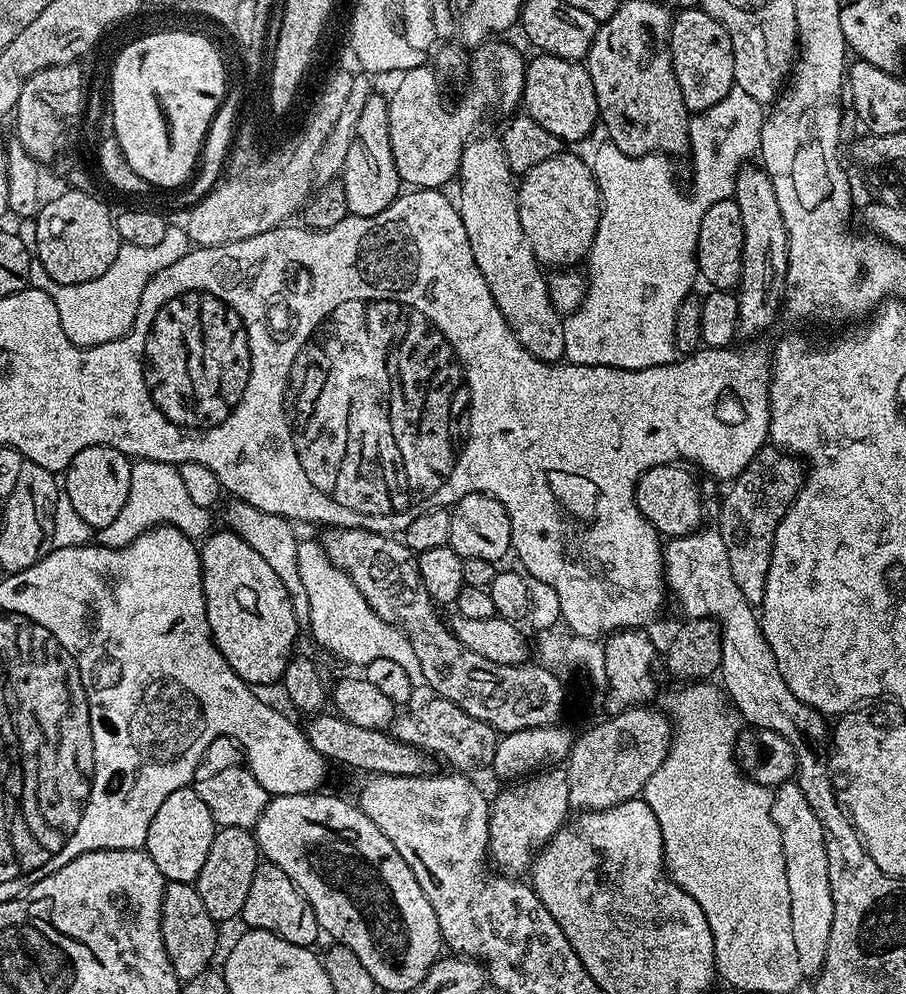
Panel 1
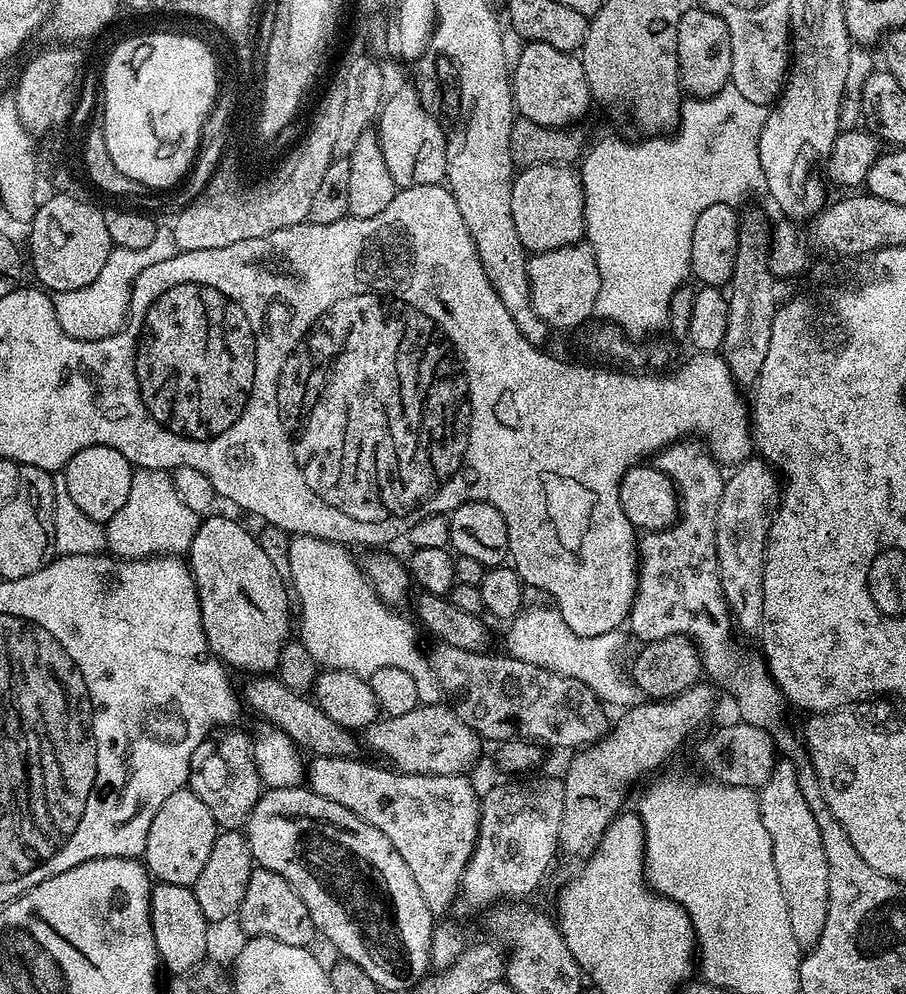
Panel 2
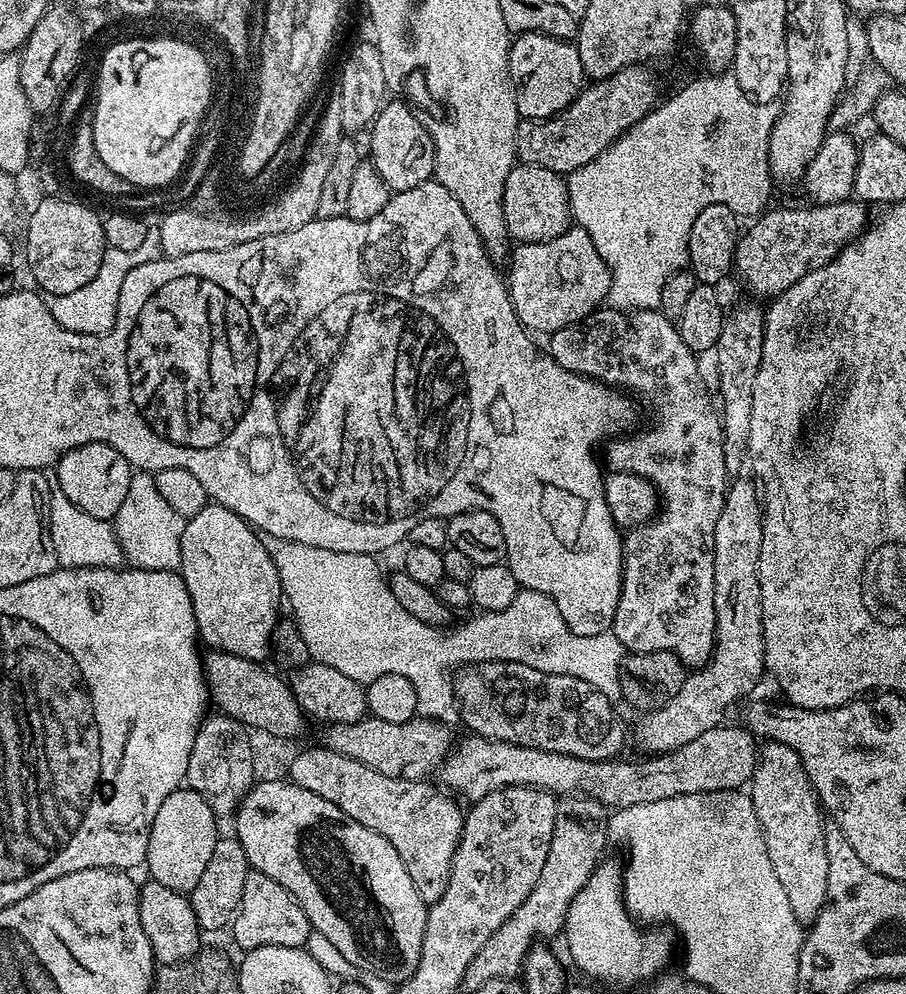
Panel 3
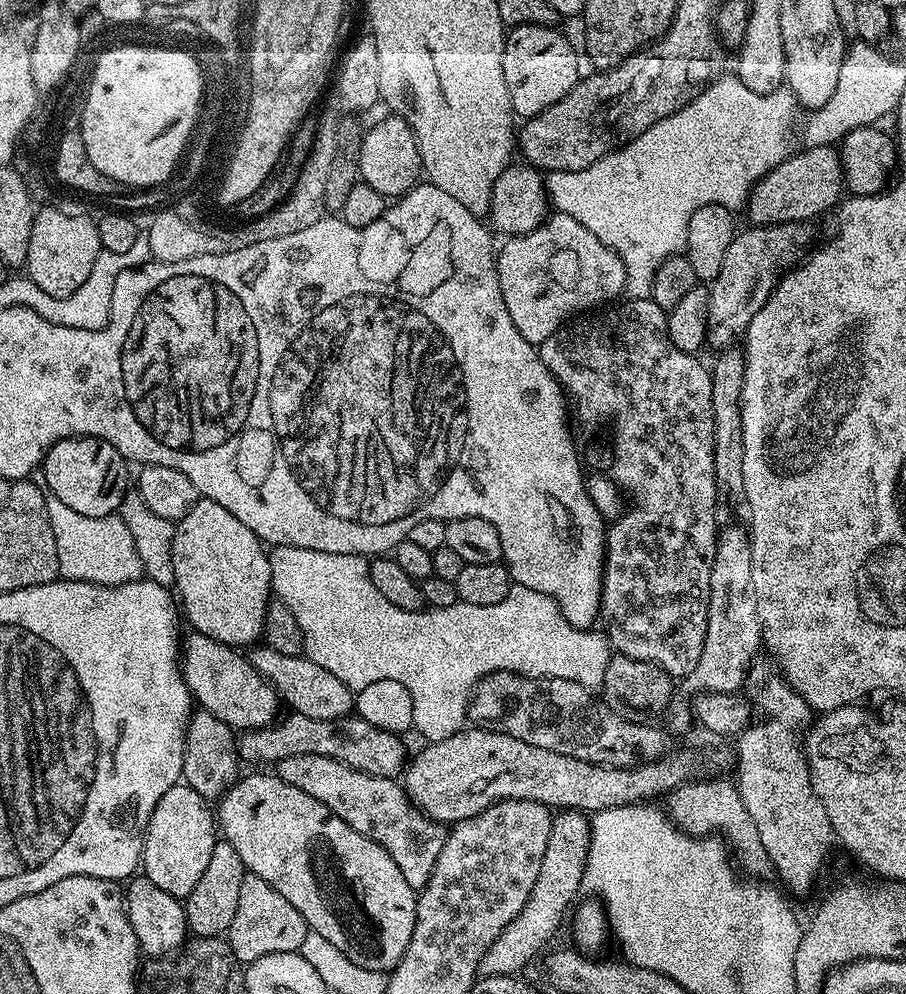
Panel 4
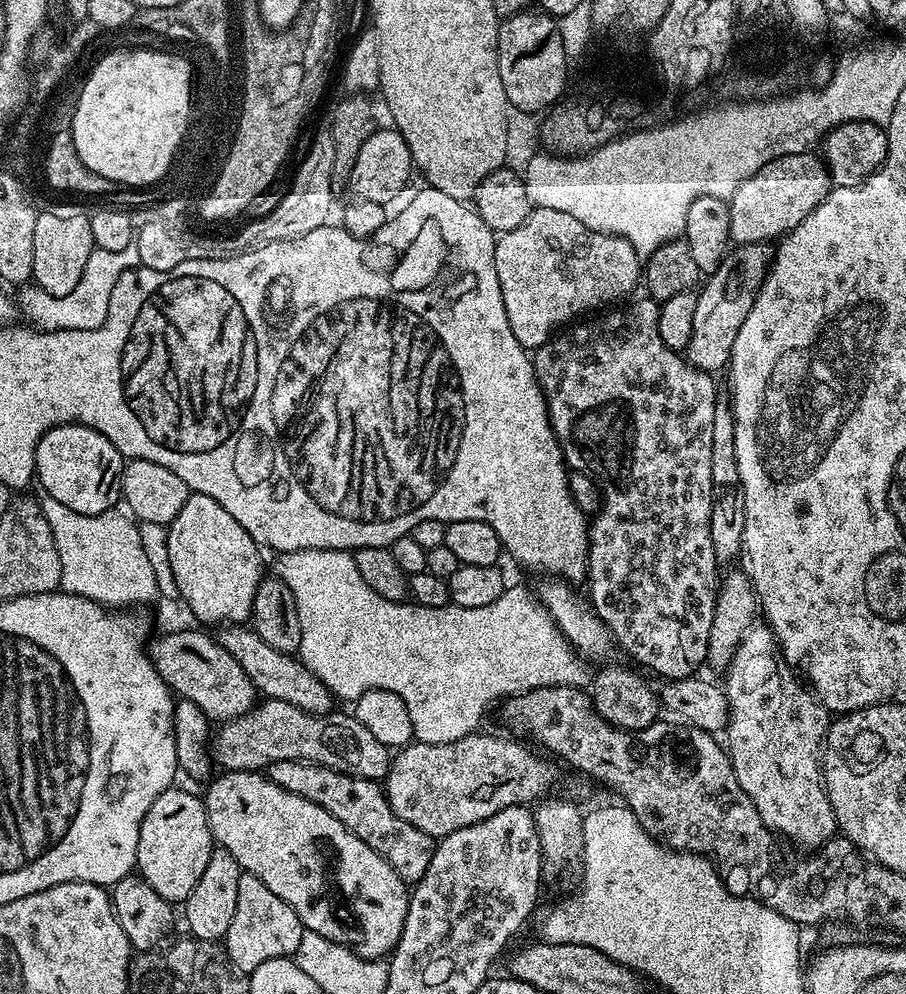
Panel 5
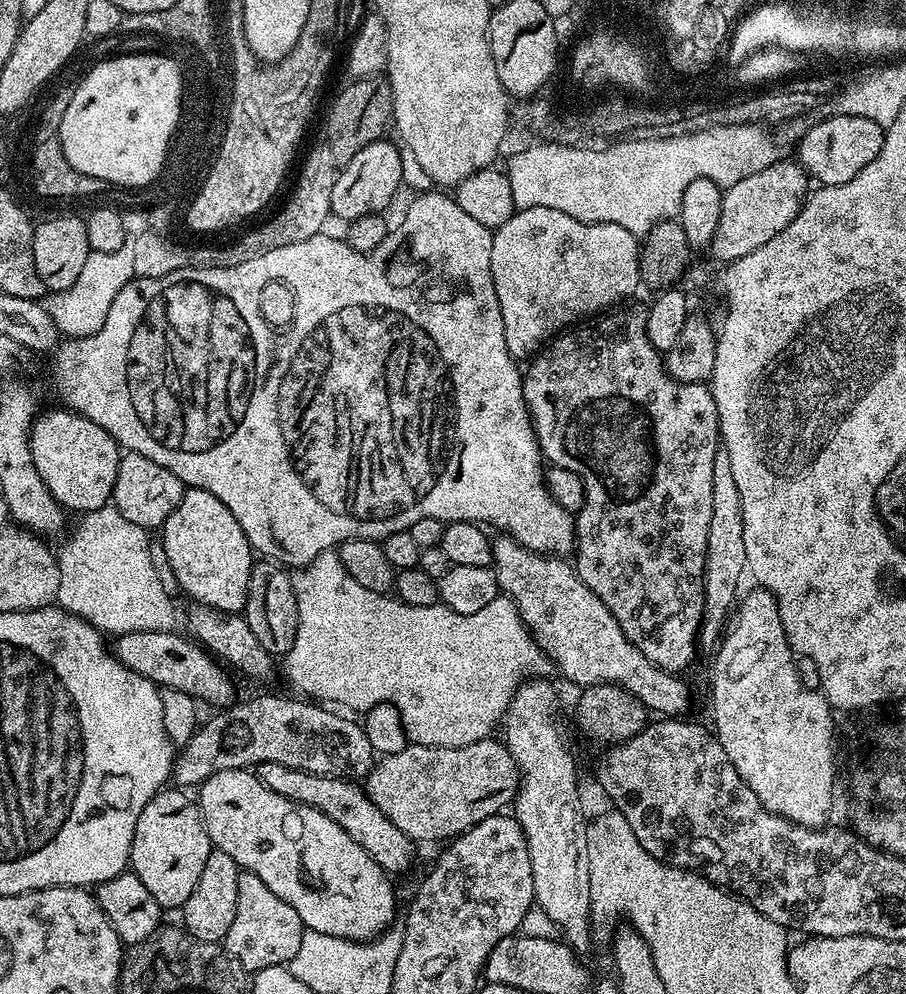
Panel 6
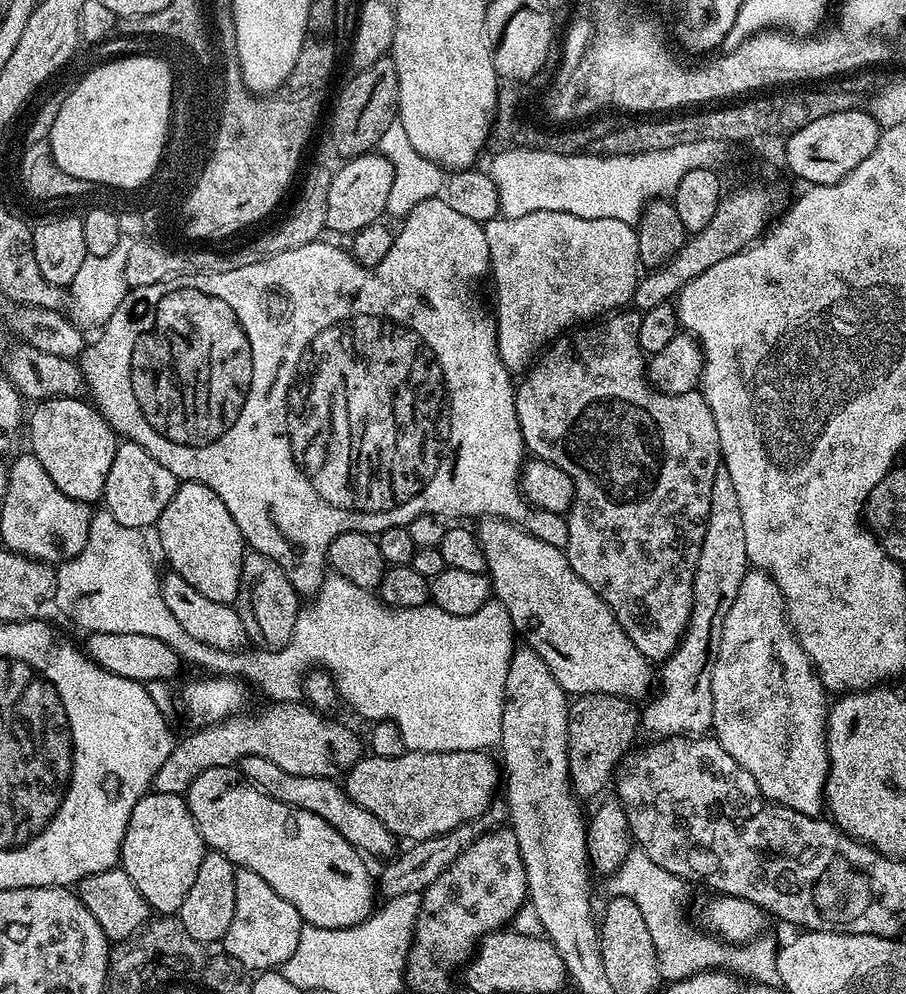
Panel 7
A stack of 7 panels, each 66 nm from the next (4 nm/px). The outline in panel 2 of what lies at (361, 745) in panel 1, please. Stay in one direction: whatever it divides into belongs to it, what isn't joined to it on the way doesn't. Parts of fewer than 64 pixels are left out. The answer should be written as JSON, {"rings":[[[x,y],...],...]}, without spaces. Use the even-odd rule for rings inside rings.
{"rings":[[[256,674],[251,677],[252,680],[245,686],[244,692],[242,688],[242,704],[245,709],[248,708],[256,716],[261,716],[265,721],[265,725],[282,730],[286,735],[296,743],[297,749],[305,750],[309,748],[312,756],[329,756],[330,758],[346,758],[347,756],[355,757],[356,740],[351,731],[342,726],[338,726],[338,722],[334,722],[334,718],[326,718],[326,714],[315,704],[307,695],[295,692],[286,687],[279,678],[272,674]]]}

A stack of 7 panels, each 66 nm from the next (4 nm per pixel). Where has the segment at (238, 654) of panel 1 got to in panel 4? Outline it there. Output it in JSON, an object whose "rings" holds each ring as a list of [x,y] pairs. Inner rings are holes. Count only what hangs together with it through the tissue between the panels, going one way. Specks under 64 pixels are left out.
{"rings":[[[197,499],[196,505],[176,524],[172,539],[172,565],[176,579],[174,592],[182,605],[183,619],[187,623],[189,620],[195,631],[237,650],[243,649],[243,644],[255,645],[263,637],[266,610],[274,596],[268,552],[250,526],[242,526],[226,506],[218,506],[218,502],[213,500]]]}

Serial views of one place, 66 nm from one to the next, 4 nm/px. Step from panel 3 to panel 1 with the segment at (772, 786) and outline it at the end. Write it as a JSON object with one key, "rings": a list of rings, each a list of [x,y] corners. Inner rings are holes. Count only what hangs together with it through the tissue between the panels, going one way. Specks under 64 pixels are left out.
{"rings":[[[785,782],[772,792],[772,817],[782,838],[786,886],[790,886],[790,930],[794,934],[800,975],[812,978],[824,968],[826,946],[830,946],[830,926],[834,926],[834,898],[826,858],[828,839],[824,836],[822,822],[814,818],[810,802],[806,802],[795,782]]]}

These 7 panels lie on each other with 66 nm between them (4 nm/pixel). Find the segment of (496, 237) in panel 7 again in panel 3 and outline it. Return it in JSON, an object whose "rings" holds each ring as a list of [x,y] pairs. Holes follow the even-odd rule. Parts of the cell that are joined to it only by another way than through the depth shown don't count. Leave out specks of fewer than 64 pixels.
{"rings":[[[579,226],[568,227],[562,234],[558,234],[558,238],[529,244],[517,243],[511,249],[506,267],[508,267],[506,283],[512,305],[521,324],[532,334],[537,334],[536,332],[551,334],[562,330],[562,326],[570,326],[586,318],[607,301],[612,281],[612,272],[606,266],[606,262],[602,262],[602,254],[594,250],[594,242],[590,242],[590,234],[586,234],[586,230]]]}

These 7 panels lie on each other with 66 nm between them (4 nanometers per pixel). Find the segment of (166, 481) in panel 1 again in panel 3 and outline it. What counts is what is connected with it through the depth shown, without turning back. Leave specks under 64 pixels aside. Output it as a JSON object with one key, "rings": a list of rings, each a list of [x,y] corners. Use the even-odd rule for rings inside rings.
{"rings":[[[137,471],[130,478],[130,490],[118,514],[114,518],[116,536],[124,551],[124,559],[133,568],[142,570],[166,570],[174,572],[179,569],[182,558],[182,530],[186,517],[170,510],[166,498],[158,494],[155,475]]]}

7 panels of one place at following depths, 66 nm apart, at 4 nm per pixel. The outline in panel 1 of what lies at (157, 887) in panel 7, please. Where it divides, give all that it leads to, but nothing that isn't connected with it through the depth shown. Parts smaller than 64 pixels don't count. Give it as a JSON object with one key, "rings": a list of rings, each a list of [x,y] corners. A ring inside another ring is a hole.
{"rings":[[[191,786],[179,788],[170,794],[170,798],[166,798],[166,802],[162,802],[162,806],[158,806],[158,814],[154,814],[148,827],[144,848],[154,862],[154,866],[158,866],[158,870],[164,875],[165,881],[173,880],[190,884],[198,878],[202,870],[202,862],[206,862],[206,853],[210,851],[210,842],[214,842],[216,831],[218,831],[218,825],[210,814],[210,806],[206,806],[202,798],[198,798],[196,789]]]}

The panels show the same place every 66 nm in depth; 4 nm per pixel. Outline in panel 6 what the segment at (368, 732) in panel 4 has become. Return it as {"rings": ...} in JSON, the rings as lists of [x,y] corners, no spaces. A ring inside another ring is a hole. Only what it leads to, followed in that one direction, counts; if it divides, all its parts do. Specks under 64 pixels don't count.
{"rings":[[[256,696],[253,700],[233,703],[227,710],[217,711],[208,721],[201,723],[192,733],[174,760],[174,780],[181,789],[191,789],[204,783],[213,772],[231,768],[255,769],[262,762],[278,762],[282,766],[297,768],[310,774],[339,776],[341,778],[364,778],[374,765],[374,753],[363,727],[347,720],[339,711],[304,698],[291,700],[288,696]]]}

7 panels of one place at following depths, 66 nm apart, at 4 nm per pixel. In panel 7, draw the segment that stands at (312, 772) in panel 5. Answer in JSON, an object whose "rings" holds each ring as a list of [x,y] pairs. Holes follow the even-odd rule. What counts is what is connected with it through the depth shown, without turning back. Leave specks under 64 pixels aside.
{"rings":[[[253,756],[241,758],[238,762],[238,771],[254,787],[270,794],[270,798],[278,798],[278,802],[286,802],[295,808],[310,810],[310,814],[318,814],[322,822],[330,822],[330,826],[334,826],[334,830],[338,830],[338,834],[342,834],[342,838],[346,838],[346,842],[353,844],[357,852],[365,857],[391,858],[397,855],[396,835],[391,833],[374,814],[370,814],[370,811],[364,810],[362,806],[354,802],[335,779],[326,776],[314,778],[302,774],[286,774],[286,770],[278,770],[278,766],[274,766],[274,762],[268,761],[267,758]]]}

